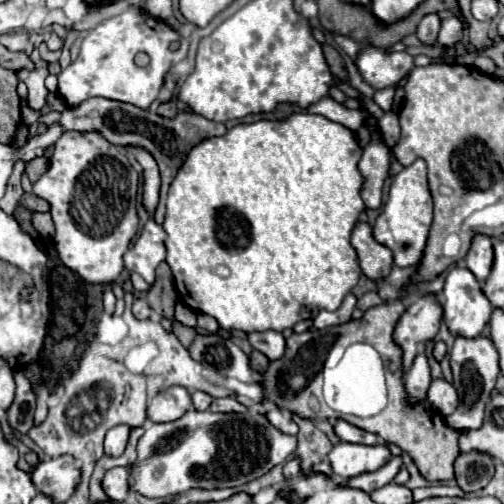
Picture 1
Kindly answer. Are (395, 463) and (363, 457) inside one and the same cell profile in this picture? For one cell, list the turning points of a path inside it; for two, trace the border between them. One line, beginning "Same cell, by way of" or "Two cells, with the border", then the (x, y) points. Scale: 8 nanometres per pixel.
Two cells, with the border (337, 478), (354, 478), (365, 472), (375, 472), (375, 470), (379, 470), (379, 468), (387, 464), (392, 456)

